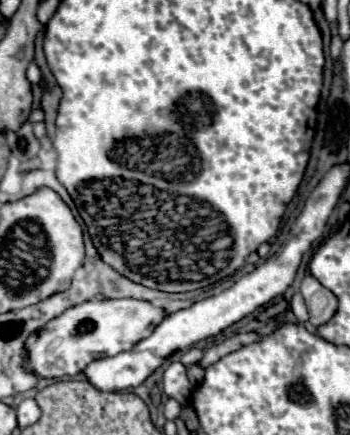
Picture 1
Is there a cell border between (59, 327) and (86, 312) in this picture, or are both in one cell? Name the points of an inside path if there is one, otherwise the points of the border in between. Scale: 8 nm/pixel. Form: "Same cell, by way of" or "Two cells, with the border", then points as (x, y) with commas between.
Same cell, by way of (71, 314)

